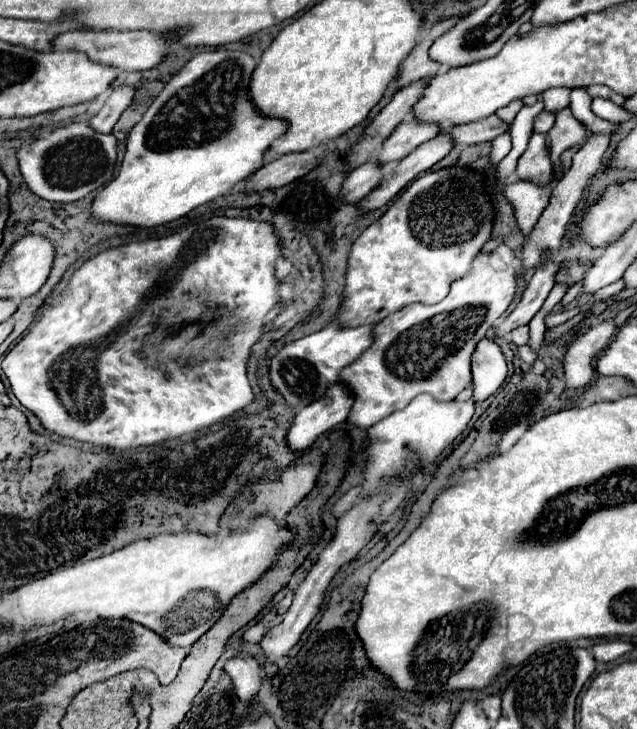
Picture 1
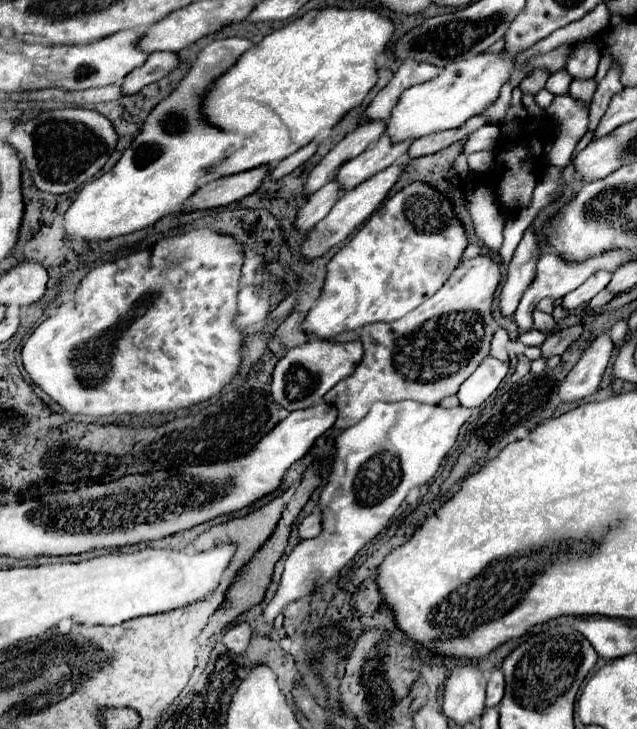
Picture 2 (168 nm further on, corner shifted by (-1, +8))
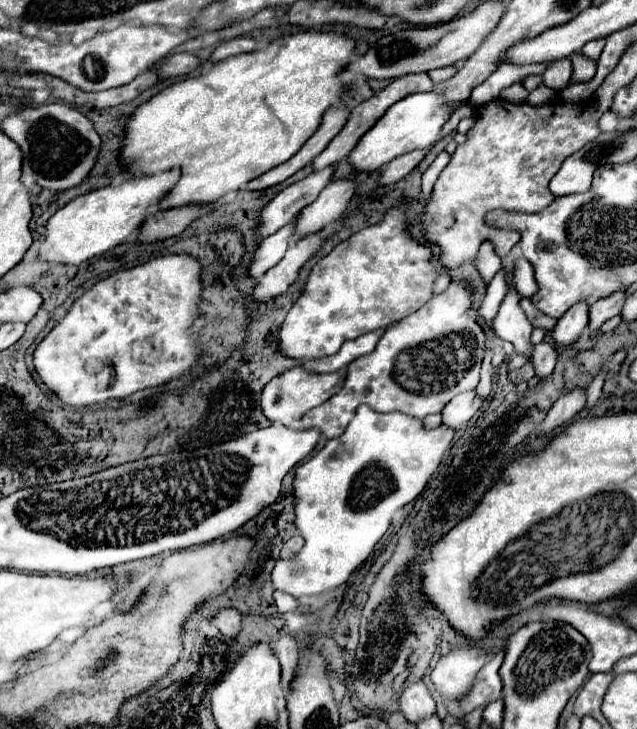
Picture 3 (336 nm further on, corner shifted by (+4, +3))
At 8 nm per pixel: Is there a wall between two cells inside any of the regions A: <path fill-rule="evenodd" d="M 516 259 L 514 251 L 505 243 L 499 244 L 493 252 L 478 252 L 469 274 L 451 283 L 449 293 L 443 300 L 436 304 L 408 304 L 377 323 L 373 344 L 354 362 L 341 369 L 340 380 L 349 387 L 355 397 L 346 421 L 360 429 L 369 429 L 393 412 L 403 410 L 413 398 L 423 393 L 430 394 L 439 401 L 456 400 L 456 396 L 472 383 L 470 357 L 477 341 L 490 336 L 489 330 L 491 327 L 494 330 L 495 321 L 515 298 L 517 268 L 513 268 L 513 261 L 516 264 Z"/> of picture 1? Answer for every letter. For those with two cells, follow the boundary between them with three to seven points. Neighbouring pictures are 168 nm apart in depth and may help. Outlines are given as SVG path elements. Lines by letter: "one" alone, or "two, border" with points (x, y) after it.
A: one

